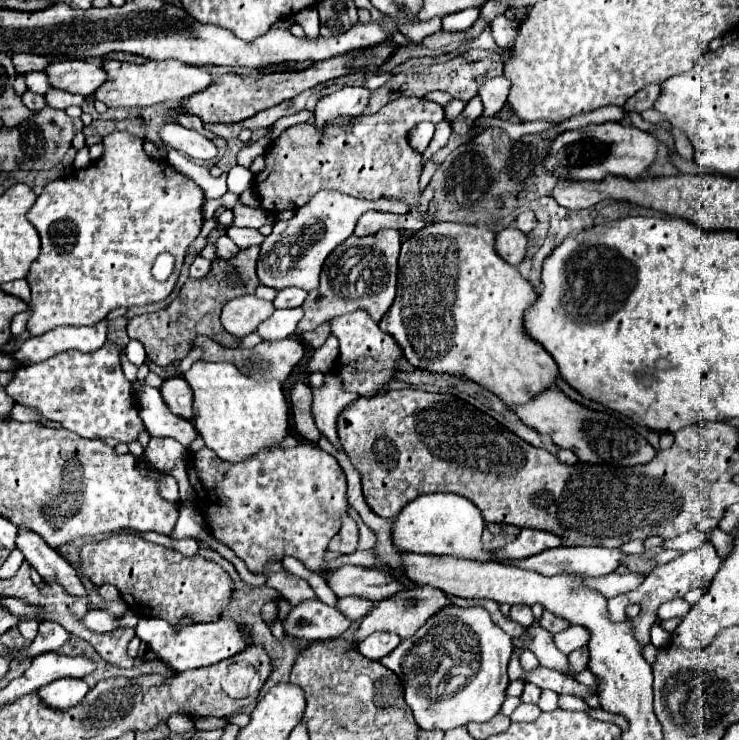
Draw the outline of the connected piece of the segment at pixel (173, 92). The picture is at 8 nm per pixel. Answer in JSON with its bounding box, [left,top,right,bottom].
[93,59,213,107]

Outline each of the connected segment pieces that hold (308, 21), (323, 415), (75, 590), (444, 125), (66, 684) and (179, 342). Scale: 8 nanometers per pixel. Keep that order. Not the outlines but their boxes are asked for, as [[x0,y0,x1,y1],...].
[[295,7,321,39],[311,369,357,449],[15,527,87,597],[422,119,451,168],[39,677,89,709],[127,245,259,367]]

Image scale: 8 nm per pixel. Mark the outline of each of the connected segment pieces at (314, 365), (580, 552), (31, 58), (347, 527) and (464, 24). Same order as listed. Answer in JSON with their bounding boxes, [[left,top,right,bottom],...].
[[309,335,337,373],[501,547,621,575],[13,53,51,73],[327,517,357,553],[443,9,479,31]]

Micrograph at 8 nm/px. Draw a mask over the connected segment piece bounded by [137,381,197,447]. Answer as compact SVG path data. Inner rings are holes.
M137 381L137 385L143 389L139 397L139 415L149 435L171 437L171 439L177 439L183 447L189 447L189 443L197 437L193 423L185 421L183 417L173 415L171 409L165 405L159 389L147 385L145 381Z

